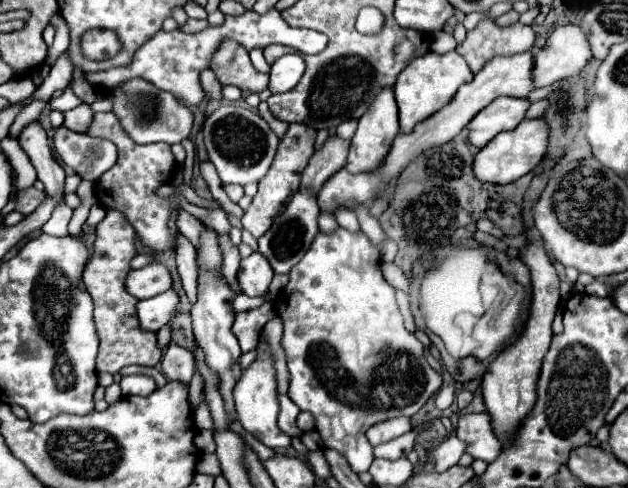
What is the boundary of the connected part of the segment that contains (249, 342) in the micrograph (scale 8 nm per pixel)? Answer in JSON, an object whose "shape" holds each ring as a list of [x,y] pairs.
{"shape":[[[266,301],[262,307],[252,309],[252,311],[242,311],[236,315],[234,321],[234,335],[240,341],[240,349],[242,353],[256,349],[256,335],[260,333],[260,329],[266,325],[266,321],[270,321],[276,315],[274,311],[274,303]]]}

